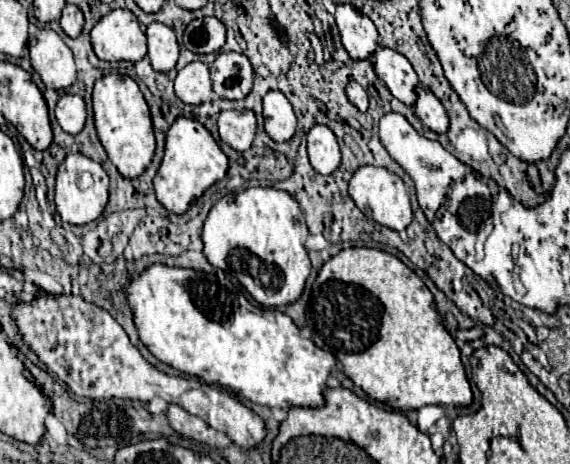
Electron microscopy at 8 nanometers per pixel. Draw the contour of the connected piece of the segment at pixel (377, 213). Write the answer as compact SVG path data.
M370 165L360 167L354 173L352 181L350 181L350 197L354 199L356 207L364 215L372 217L380 225L386 225L390 229L402 231L402 229L406 229L412 223L410 195L408 195L406 185L404 185L404 181L396 173L392 173L392 171L384 169L384 167L370 167Z

